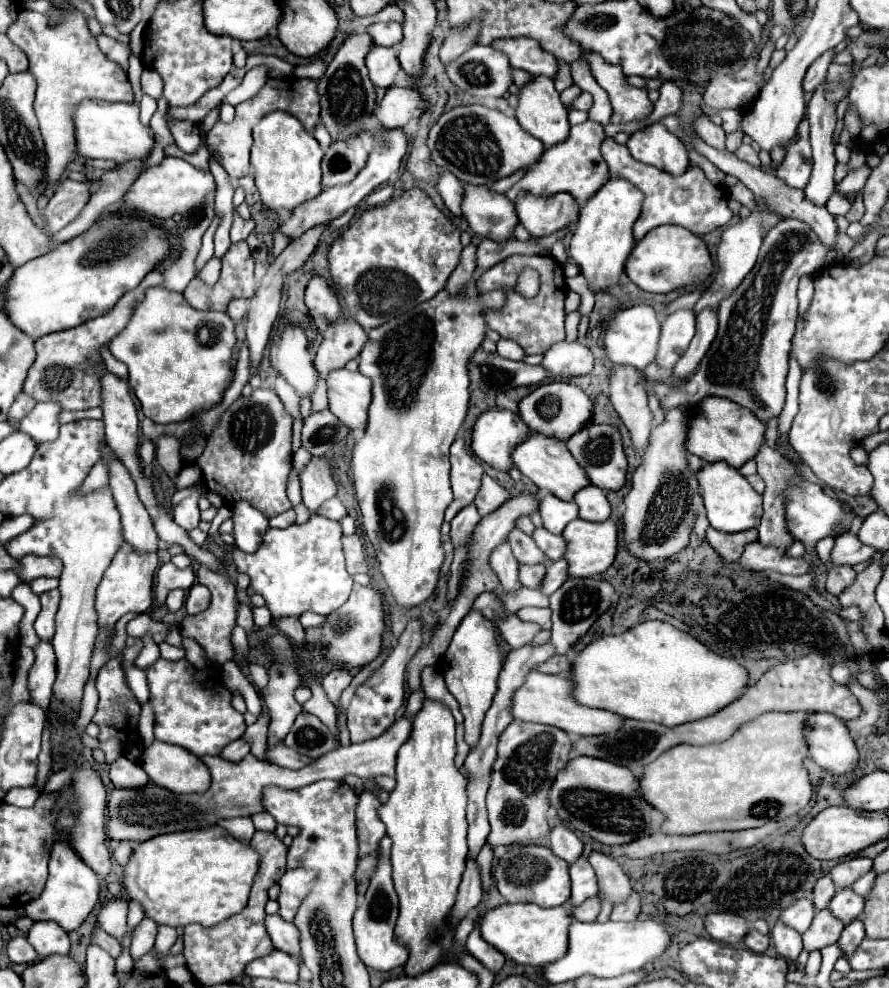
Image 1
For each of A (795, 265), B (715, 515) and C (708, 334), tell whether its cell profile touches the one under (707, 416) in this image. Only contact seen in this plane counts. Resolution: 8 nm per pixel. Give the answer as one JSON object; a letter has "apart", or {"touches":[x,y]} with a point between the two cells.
{"A":{"touches":[735,403]},"B":{"touches":[723,461]},"C":"apart"}

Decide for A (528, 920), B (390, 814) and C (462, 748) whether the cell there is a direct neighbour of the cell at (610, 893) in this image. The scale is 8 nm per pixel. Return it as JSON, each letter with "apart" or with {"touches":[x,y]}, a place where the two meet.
{"A":"apart","B":"apart","C":"apart"}

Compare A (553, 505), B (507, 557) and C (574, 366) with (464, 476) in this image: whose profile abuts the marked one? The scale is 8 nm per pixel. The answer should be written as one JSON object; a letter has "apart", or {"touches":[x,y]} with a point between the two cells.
{"A":"apart","B":"apart","C":"apart"}

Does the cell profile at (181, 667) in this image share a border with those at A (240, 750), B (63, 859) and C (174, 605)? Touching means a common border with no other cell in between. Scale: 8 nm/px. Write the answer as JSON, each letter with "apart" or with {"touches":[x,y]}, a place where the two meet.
{"A":{"touches":[229,743]},"B":"apart","C":"apart"}

